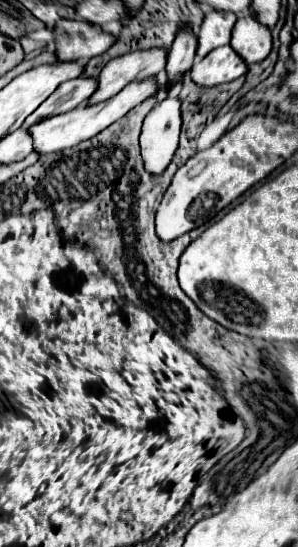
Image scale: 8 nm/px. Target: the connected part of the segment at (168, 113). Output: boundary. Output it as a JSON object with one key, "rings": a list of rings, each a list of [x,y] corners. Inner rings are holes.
{"rings":[[[167,97],[159,101],[143,121],[141,157],[147,173],[159,175],[167,169],[177,151],[181,129],[179,99]]]}

